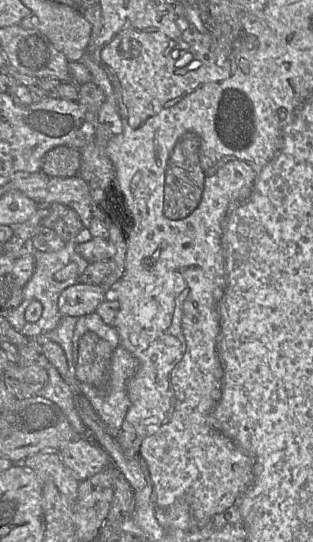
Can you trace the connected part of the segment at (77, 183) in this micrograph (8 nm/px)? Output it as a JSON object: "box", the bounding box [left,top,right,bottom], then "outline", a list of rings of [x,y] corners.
{"box":[38,175,93,228],"outline":[[[78,175],[68,178],[50,177],[46,194],[38,203],[45,206],[53,203],[66,205],[79,215],[85,228],[89,228],[93,218],[89,186]]]}

